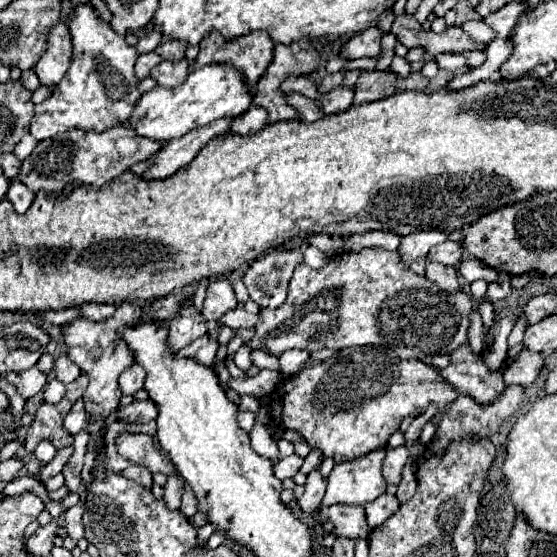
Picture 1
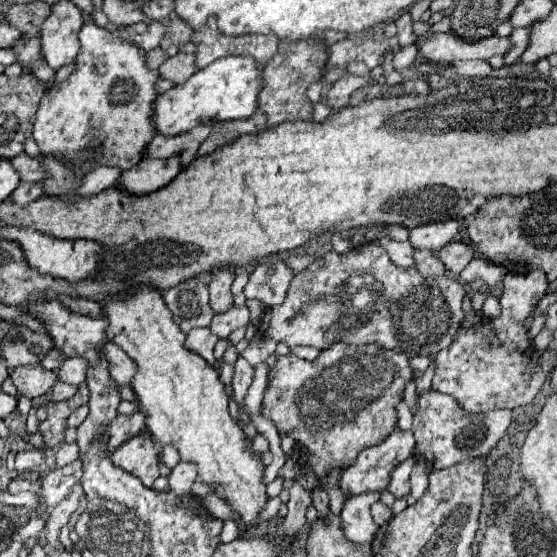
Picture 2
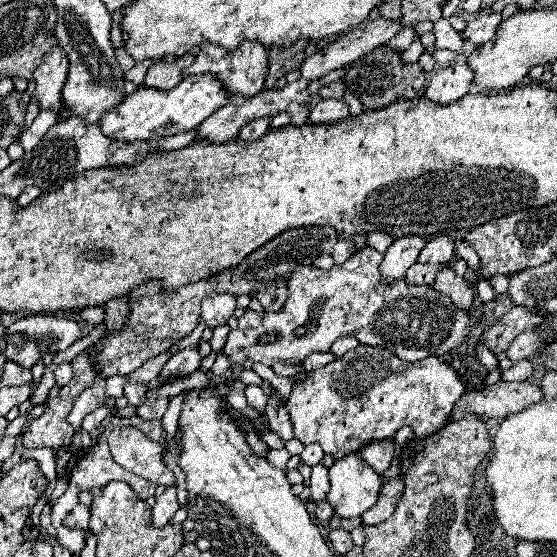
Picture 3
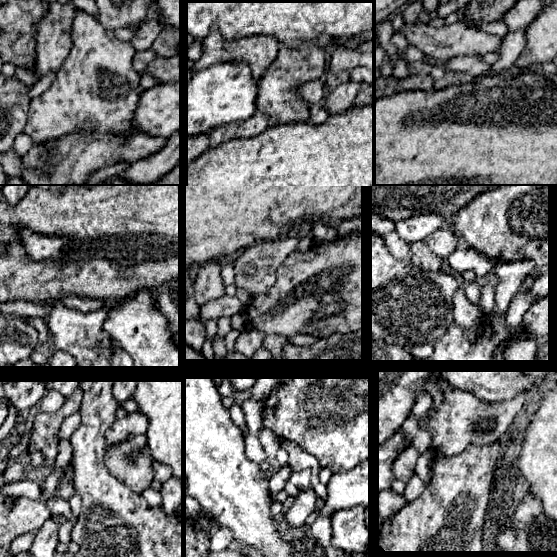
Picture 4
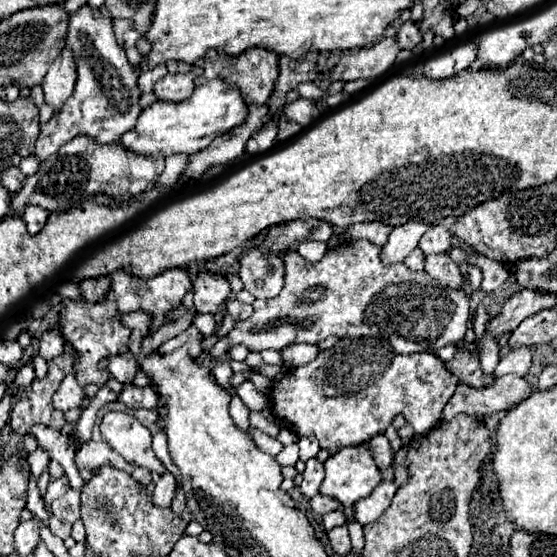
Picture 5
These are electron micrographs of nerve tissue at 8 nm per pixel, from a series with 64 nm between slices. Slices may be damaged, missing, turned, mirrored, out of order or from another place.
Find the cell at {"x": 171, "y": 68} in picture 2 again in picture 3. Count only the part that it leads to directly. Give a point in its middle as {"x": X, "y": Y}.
{"x": 164, "y": 76}

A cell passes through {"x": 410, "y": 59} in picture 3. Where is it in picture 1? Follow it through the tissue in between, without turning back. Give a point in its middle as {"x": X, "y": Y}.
{"x": 400, "y": 66}

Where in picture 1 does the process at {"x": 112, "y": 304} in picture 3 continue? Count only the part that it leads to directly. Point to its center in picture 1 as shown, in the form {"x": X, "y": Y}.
{"x": 94, "y": 312}

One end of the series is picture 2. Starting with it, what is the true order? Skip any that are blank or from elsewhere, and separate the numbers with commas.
2, 4, 1, 5, 3

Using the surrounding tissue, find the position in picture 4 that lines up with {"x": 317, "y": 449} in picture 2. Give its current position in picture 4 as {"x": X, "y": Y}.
{"x": 313, "y": 456}

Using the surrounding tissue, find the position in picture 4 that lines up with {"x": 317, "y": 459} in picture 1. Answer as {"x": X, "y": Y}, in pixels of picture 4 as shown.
{"x": 313, "y": 466}

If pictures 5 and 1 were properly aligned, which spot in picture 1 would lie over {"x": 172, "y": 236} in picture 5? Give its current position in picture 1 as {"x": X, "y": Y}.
{"x": 184, "y": 256}

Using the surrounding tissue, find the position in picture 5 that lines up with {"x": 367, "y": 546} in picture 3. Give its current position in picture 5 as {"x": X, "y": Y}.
{"x": 363, "y": 539}

